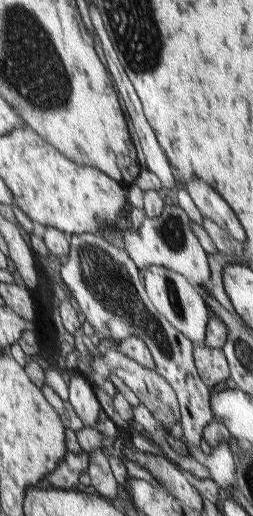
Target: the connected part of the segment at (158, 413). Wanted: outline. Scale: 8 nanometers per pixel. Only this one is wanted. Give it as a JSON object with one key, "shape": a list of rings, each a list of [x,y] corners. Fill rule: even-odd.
{"shape":[[[114,347],[108,348],[104,355],[101,357],[92,357],[89,360],[89,364],[93,369],[92,374],[95,375],[99,381],[103,379],[107,380],[109,375],[115,375],[119,377],[123,384],[127,386],[135,397],[139,400],[141,405],[147,408],[147,411],[155,418],[155,421],[165,429],[169,431],[172,422],[177,422],[180,419],[180,411],[178,409],[178,401],[176,395],[173,393],[169,384],[157,373],[155,369],[147,369],[147,367],[141,367],[139,363],[135,363],[133,359],[121,355],[119,351]]]}

